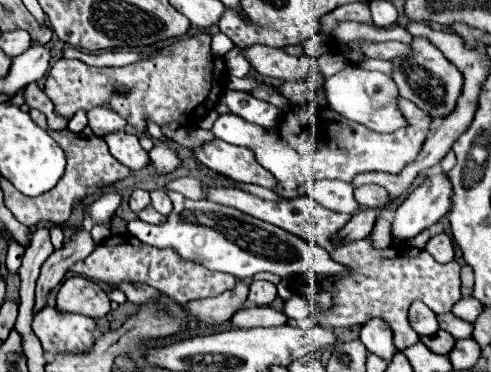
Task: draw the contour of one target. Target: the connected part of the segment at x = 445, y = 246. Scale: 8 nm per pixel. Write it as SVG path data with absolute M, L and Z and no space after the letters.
M437 234L437 236L433 236L433 238L427 242L425 250L427 250L439 264L447 264L447 262L453 260L453 242L451 242L451 238L449 238L447 234Z

